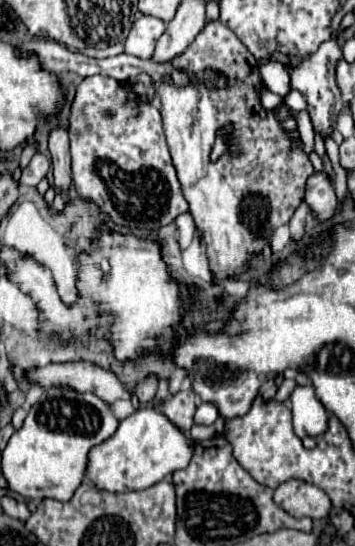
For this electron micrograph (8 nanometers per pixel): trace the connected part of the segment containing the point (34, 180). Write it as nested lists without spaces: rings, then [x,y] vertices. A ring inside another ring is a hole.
[[[35,154],[35,156],[31,158],[31,164],[23,170],[19,184],[21,184],[23,188],[35,188],[35,186],[47,176],[47,170],[49,170],[47,158],[45,158],[43,154]]]

